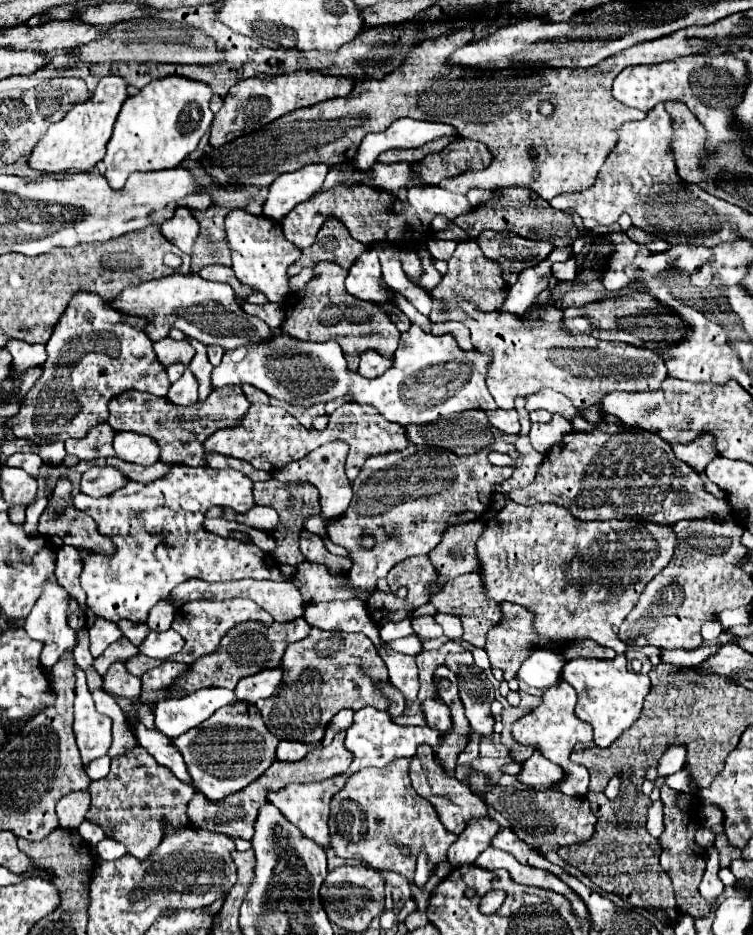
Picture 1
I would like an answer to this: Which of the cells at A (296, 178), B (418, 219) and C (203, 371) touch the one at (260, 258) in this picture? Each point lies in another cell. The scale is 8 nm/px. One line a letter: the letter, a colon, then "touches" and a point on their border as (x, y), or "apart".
A: touches (271, 218)
B: touches (287, 238)
C: apart

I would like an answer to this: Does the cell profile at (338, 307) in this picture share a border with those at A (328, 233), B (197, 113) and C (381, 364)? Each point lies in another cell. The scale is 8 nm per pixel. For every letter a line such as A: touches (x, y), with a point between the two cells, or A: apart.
A: touches (332, 262)
B: apart
C: touches (374, 350)

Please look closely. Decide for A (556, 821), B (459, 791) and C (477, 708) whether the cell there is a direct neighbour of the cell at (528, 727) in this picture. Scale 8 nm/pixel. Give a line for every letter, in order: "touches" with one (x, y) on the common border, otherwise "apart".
A: touches (571, 795)
B: apart
C: apart

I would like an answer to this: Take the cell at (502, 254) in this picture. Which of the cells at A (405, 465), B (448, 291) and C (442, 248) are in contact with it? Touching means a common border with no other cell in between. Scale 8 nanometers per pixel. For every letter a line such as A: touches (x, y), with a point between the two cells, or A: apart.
A: apart
B: touches (484, 253)
C: apart

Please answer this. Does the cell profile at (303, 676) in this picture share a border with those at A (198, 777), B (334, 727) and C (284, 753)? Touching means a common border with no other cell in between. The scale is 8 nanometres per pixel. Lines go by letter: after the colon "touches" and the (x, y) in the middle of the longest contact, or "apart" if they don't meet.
A: touches (265, 724)
B: touches (332, 717)
C: touches (297, 741)

